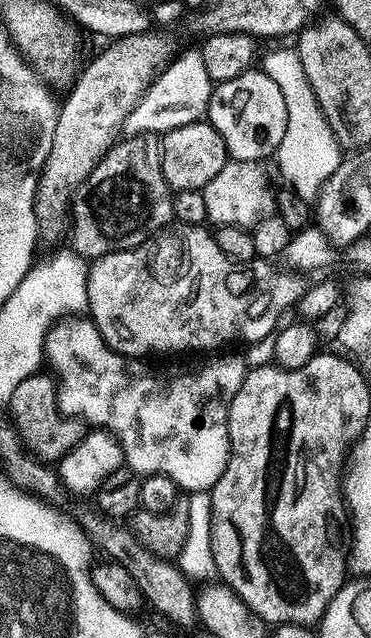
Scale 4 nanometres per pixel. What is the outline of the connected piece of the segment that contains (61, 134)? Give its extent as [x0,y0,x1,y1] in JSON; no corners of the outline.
[34,32,175,242]

